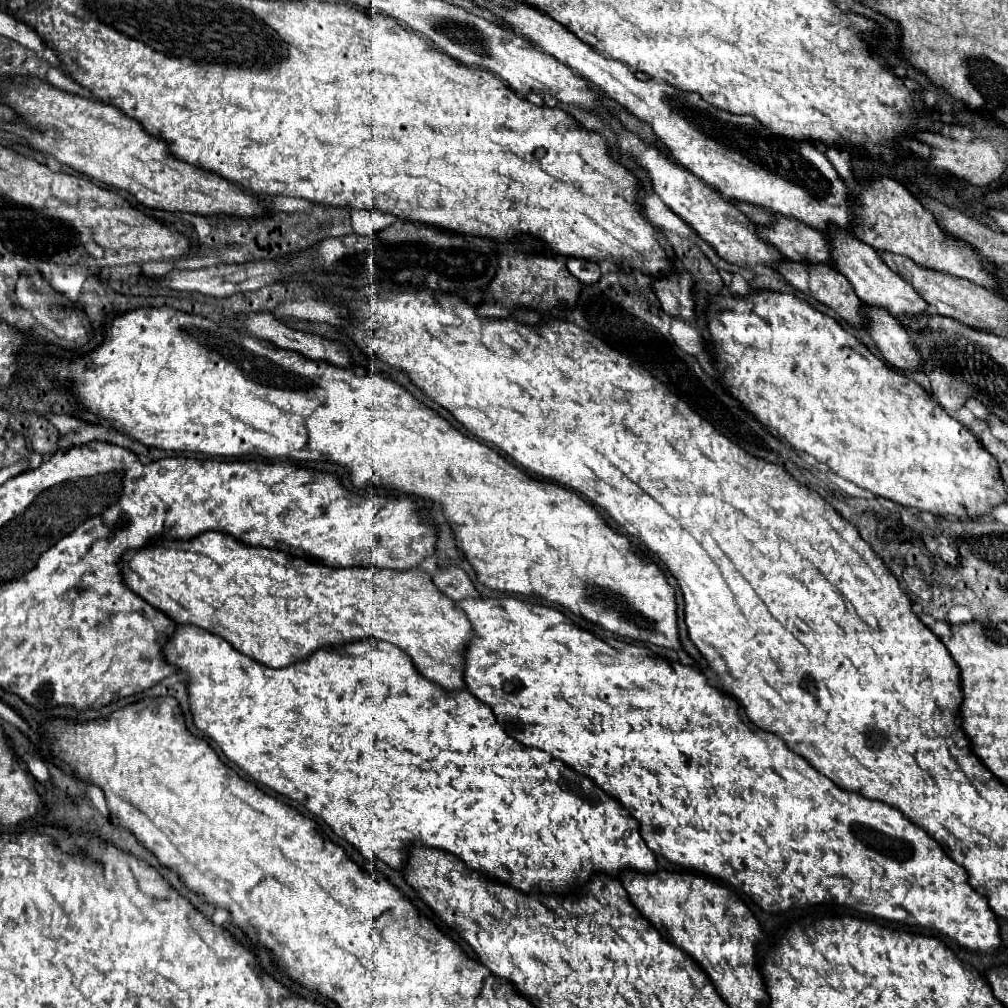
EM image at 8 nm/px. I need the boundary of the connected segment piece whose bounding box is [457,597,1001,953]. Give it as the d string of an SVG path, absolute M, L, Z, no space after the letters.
M515 597L465 599L465 601L459 601L457 605L467 613L475 631L475 639L471 639L465 651L467 689L479 701L491 707L491 711L495 713L495 719L499 721L499 725L503 725L503 731L507 735L515 737L519 743L527 747L537 747L551 753L555 759L561 759L577 773L587 775L605 793L615 797L631 813L631 817L635 817L641 823L641 837L645 839L647 847L655 855L663 855L667 861L675 865L681 865L689 871L697 871L717 881L725 881L735 889L745 891L761 909L769 913L789 911L793 907L805 909L819 903L837 903L837 905L847 905L859 913L867 913L887 921L935 929L955 939L961 947L971 951L997 953L997 949L1001 947L997 917L987 905L987 899L969 885L965 869L955 861L951 861L951 857L947 857L947 853L939 847L939 843L935 843L923 829L913 825L895 807L839 789L831 779L823 777L823 773L813 769L813 765L807 763L801 755L787 749L787 743L781 737L775 737L773 733L759 729L749 721L749 717L745 721L743 715L737 713L739 703L733 697L723 695L717 687L709 685L707 677L697 669L693 669L691 665L661 659L659 655L653 655L653 651L645 645L631 645L613 637L599 639L593 633L577 627L569 617L565 617L557 609L525 603Z

